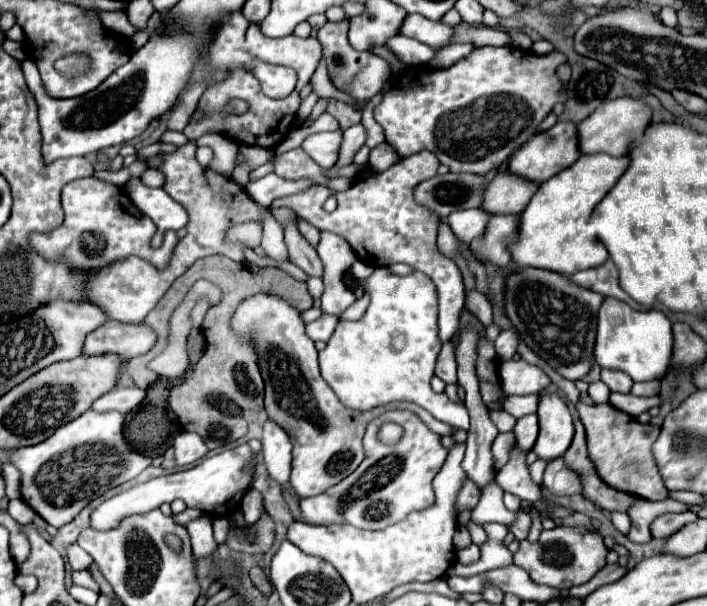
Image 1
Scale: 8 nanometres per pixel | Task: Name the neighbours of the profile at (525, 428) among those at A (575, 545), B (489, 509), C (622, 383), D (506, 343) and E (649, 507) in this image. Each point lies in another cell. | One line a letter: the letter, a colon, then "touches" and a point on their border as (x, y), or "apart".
A: apart
B: apart
C: apart
D: apart
E: apart

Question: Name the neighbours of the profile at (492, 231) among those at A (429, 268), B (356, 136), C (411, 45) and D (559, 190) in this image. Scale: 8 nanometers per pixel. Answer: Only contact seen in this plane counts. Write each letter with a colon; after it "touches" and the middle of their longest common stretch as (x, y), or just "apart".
A: apart
B: apart
C: apart
D: touches (514, 241)

